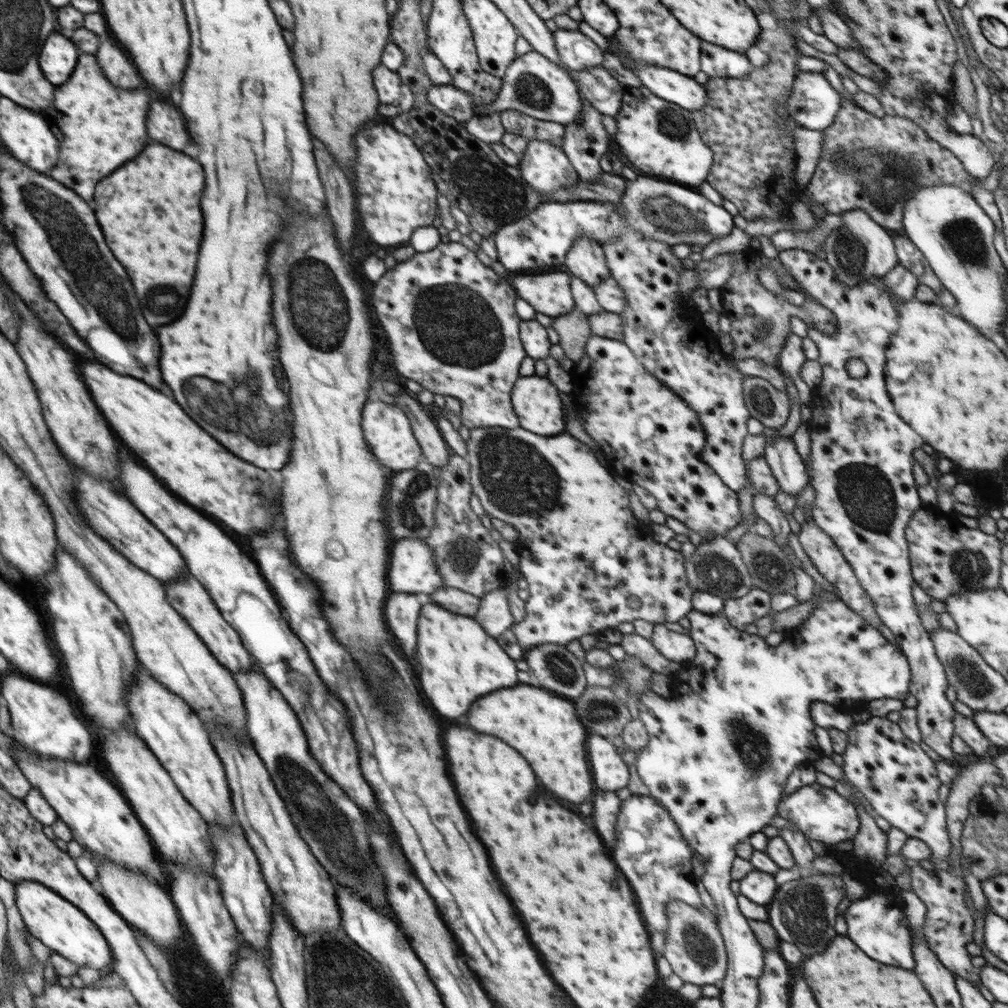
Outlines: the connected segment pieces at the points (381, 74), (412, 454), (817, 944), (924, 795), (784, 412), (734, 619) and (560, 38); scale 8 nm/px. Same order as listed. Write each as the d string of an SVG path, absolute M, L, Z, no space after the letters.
M378 66L378 70L374 70L374 86L380 96L380 114L396 116L401 112L408 112L413 107L414 96L410 87L401 82L397 71Z
M383 401L366 402L362 410L362 432L366 436L366 442L372 446L374 456L382 462L382 466L392 468L394 472L414 469L423 457L408 415L396 404L389 405Z
M823 873L802 875L798 880L784 883L777 888L768 903L769 923L777 932L779 941L796 945L806 956L826 950L830 940L836 936L834 923L836 908L845 898L845 888L836 885L834 878Z
M873 717L863 723L856 723L847 732L848 746L842 754L844 765L842 769L848 780L864 794L870 802L874 814L885 818L891 826L895 826L908 837L923 840L930 848L933 859L947 860L951 851L951 842L948 835L945 804L938 797L938 787L941 780L937 776L935 761L926 755L919 743L907 738L898 723L886 717Z
M746 376L743 382L746 408L765 427L779 429L789 419L791 401L786 394L760 377Z
M754 587L742 598L726 600L721 614L727 618L731 626L742 631L747 625L772 614L771 597L770 593Z
M557 29L553 37L559 59L566 69L577 72L590 66L602 66L605 52L579 30Z

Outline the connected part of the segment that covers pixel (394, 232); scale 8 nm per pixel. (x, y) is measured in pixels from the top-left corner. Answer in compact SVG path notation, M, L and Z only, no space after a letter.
M378 124L364 130L356 138L358 166L356 192L358 214L370 238L382 246L407 244L412 233L421 226L430 226L436 218L436 186L432 172L414 142L390 126Z

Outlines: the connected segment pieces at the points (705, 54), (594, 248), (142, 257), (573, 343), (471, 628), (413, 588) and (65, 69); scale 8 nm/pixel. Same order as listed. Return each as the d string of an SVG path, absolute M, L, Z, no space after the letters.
M704 40L701 41L700 62L700 70L709 77L720 77L722 80L748 80L753 68L744 52L728 50Z
M578 235L565 256L566 268L588 286L595 286L610 277L603 247L588 235Z
M162 144L146 146L134 162L126 162L118 174L110 174L98 186L98 198L94 198L98 222L102 222L106 242L114 246L114 254L126 262L126 270L134 278L134 290L146 306L150 326L170 324L186 314L202 240L202 190L202 166Z
M578 307L569 313L553 317L551 326L559 336L559 345L566 357L579 361L586 352L586 343L593 335L587 314Z
M422 606L418 618L418 648L416 660L420 666L420 686L434 710L446 718L466 716L472 702L494 690L518 684L516 664L506 652L488 638L486 631L473 617L458 615L442 606Z
M402 538L392 544L388 582L392 592L432 594L444 584L434 570L432 552L422 539Z
M54 34L54 38L46 42L46 54L42 54L42 72L55 87L68 81L76 62L78 50L66 36Z

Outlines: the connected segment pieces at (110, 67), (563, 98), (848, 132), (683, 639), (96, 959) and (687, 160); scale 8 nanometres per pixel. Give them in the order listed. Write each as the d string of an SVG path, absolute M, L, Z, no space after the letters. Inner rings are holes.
M106 40L100 44L96 58L98 62L102 62L102 70L106 70L106 78L110 78L114 86L136 88L138 84L142 84L142 78L138 76L132 62L112 40Z
M534 50L515 58L508 66L502 79L498 99L492 104L476 106L475 114L488 116L493 112L516 110L540 121L550 121L561 125L570 124L582 113L582 102L572 78L556 66L549 58Z
M841 98L842 106L836 120L822 132L822 155L815 173L800 191L805 191L807 198L822 207L826 215L862 209L880 226L900 230L906 201L923 186L955 184L972 193L973 182L992 192L999 185L994 170L983 179L968 174L956 155L930 139L915 122L889 115L878 118L852 100Z
M658 623L653 628L650 641L668 660L682 664L694 658L697 651L691 636L674 632Z
M23 880L14 882L17 892L17 905L30 935L35 936L56 952L71 960L76 966L88 966L103 974L112 972L113 950L101 933L97 924L69 899L62 898L57 891L50 890L39 882Z
M625 86L621 102L621 110L616 116L618 132L614 140L632 166L646 174L656 174L652 178L662 176L662 180L666 178L678 184L688 184L693 189L706 180L706 174L710 174L708 170L712 166L713 150L702 143L690 111L654 96L650 89L644 86ZM682 122L688 122L686 128L682 126Z

